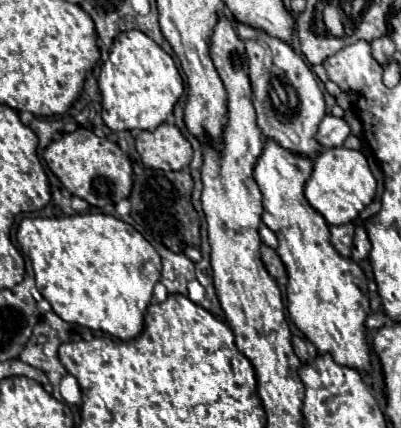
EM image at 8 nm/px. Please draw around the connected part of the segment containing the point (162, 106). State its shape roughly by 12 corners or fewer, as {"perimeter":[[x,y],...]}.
{"perimeter":[[122,32],[98,78],[102,120],[154,130],[184,94],[154,40]]}

